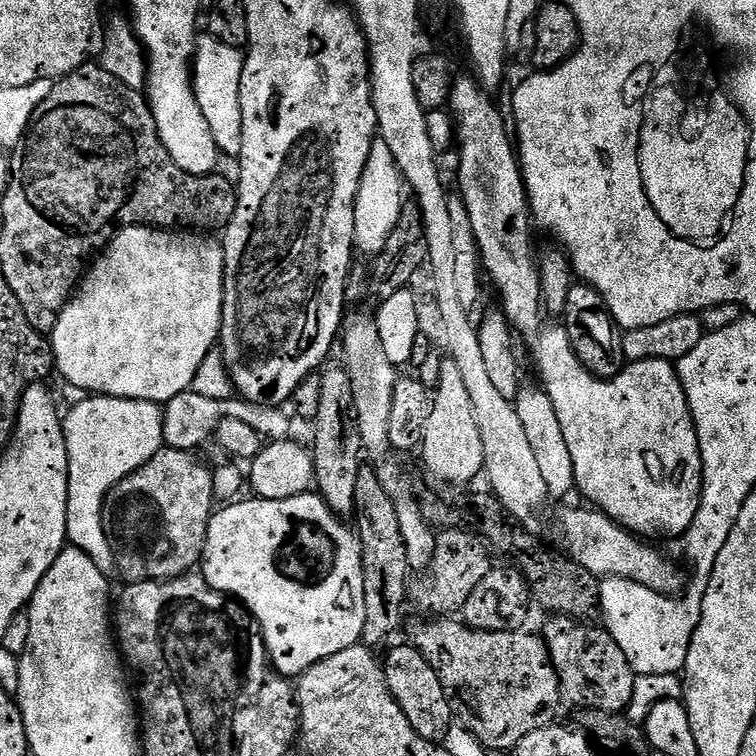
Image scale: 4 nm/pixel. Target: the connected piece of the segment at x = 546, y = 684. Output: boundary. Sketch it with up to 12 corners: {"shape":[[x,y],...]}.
{"shape":[[408,628],[455,719],[511,753],[555,725],[560,680],[529,630]]}

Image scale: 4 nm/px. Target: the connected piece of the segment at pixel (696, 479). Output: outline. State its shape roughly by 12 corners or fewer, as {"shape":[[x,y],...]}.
{"shape":[[452,85],[460,190],[587,503],[683,537],[704,485],[676,366],[602,380],[546,318],[513,137]]}

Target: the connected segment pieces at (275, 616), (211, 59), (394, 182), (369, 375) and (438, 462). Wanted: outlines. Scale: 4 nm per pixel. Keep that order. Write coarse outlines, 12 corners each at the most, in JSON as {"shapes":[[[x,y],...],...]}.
{"shapes":[[[315,491],[213,511],[202,575],[299,678],[361,643],[363,546]],[[196,41],[198,106],[225,156],[242,150],[245,53]],[[386,142],[372,143],[354,206],[355,247],[382,251],[406,185]],[[345,315],[342,363],[369,453],[390,452],[397,365],[376,317]],[[451,358],[434,388],[423,452],[429,474],[468,484],[482,434]]]}

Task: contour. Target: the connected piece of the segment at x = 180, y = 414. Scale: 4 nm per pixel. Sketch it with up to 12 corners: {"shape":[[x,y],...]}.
{"shape":[[191,390],[163,405],[164,443],[195,453],[224,420],[287,440],[280,408]]}

